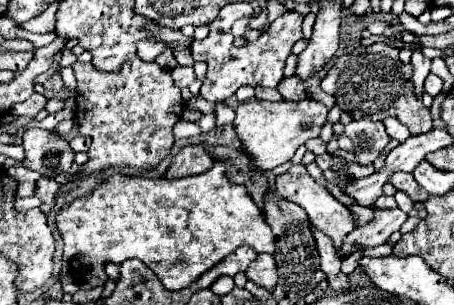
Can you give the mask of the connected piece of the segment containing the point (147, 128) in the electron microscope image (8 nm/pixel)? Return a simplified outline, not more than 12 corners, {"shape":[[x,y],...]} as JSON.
{"shape":[[136,57],[116,73],[72,65],[90,159],[154,169],[184,101],[170,71]]}

